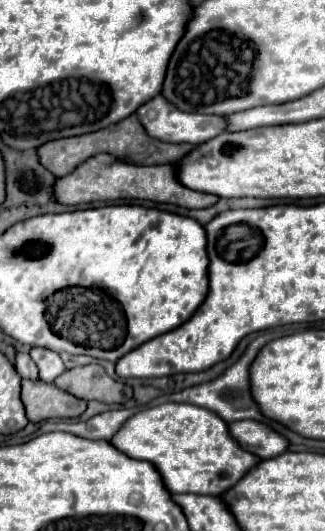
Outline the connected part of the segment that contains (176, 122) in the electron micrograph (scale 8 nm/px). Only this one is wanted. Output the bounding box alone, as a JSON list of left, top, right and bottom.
[137,96,227,144]

